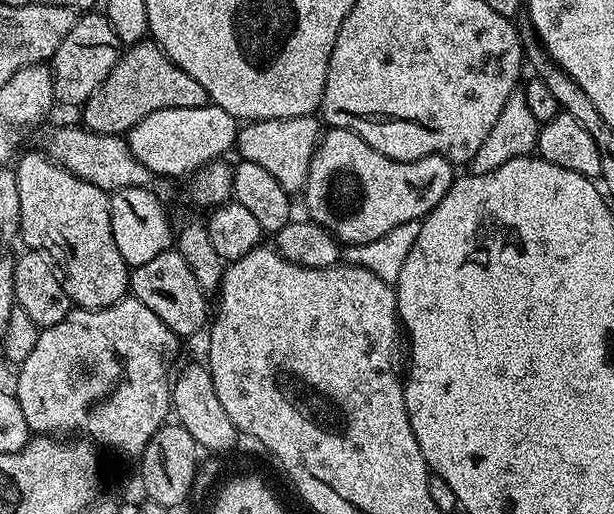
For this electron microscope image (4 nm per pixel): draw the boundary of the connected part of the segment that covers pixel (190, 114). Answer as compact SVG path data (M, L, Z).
M207 104L200 108L164 108L144 116L128 132L128 143L132 156L144 164L145 168L151 170L155 176L163 174L166 178L182 178L193 176L202 167L210 162L219 161L237 143L238 131L240 129L239 119L233 118L224 108Z

